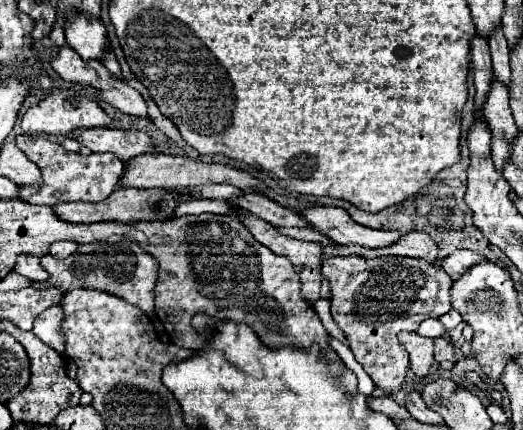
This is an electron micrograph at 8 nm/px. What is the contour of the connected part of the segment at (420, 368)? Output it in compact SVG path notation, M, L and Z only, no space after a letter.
M401 332L399 342L409 352L409 366L417 376L427 376L433 366L433 340L423 338L417 332Z

